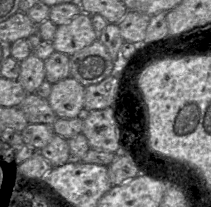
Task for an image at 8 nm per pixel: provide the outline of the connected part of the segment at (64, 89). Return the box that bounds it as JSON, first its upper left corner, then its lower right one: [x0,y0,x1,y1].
[47,76,85,118]

